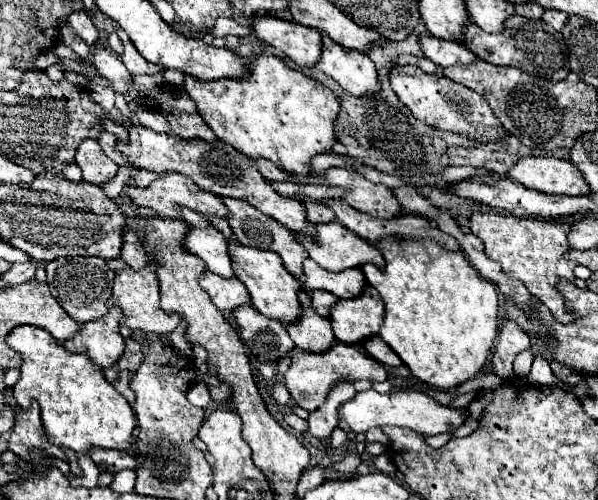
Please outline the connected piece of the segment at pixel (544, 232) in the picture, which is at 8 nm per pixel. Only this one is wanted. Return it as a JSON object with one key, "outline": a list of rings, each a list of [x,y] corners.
{"outline":[[[475,212],[471,216],[469,228],[485,244],[485,254],[491,260],[501,262],[505,274],[511,274],[513,278],[521,280],[527,286],[527,290],[549,308],[549,312],[553,314],[557,322],[569,324],[577,318],[575,314],[567,310],[565,300],[561,292],[557,290],[559,280],[567,280],[567,282],[575,280],[573,276],[575,262],[565,258],[565,252],[569,250],[569,242],[567,242],[569,224],[567,222]]]}

